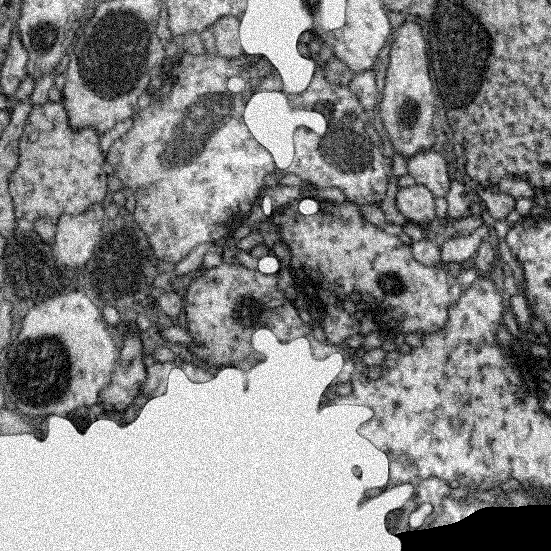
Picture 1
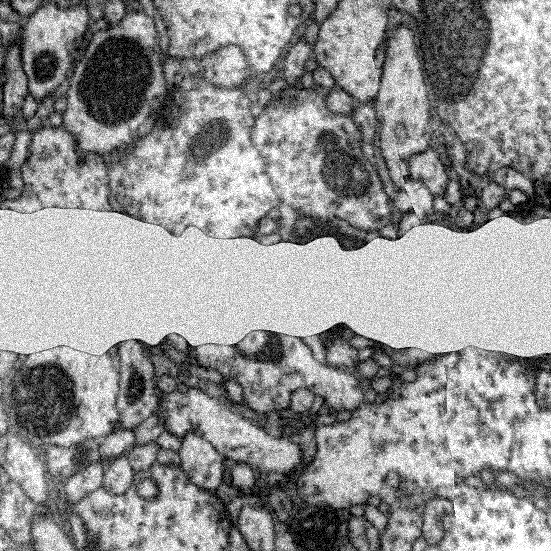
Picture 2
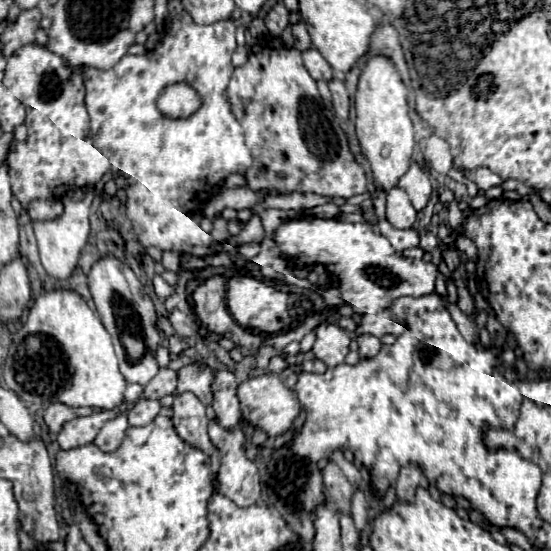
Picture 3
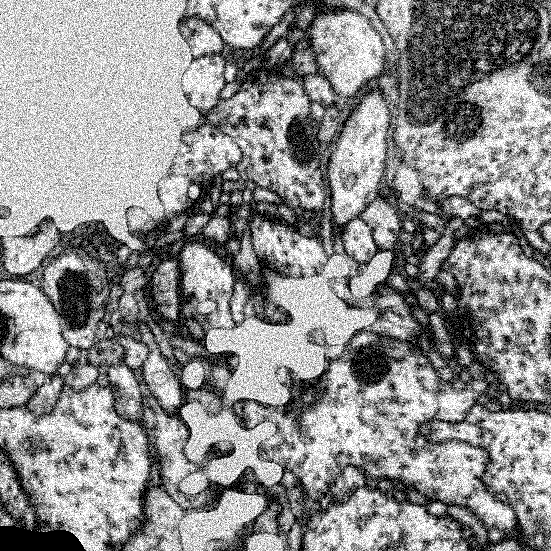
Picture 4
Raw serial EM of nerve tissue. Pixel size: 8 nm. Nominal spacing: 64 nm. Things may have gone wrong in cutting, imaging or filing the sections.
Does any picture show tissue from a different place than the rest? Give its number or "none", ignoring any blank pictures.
none

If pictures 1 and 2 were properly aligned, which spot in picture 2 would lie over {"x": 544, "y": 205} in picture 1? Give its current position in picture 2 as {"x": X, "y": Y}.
{"x": 540, "y": 196}

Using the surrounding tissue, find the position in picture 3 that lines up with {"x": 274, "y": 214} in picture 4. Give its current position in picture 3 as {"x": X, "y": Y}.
{"x": 305, "y": 215}

